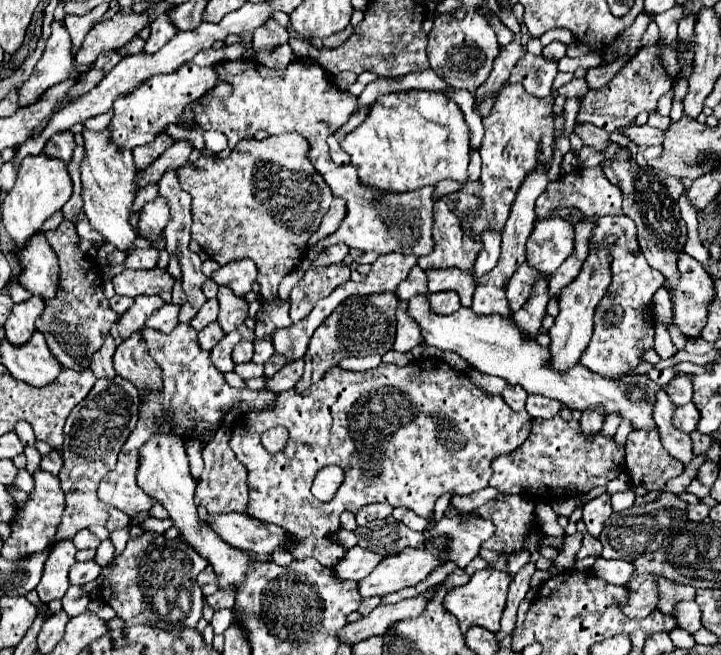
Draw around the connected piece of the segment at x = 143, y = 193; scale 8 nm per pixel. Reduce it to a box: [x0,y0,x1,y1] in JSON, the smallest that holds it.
[132,184,159,214]

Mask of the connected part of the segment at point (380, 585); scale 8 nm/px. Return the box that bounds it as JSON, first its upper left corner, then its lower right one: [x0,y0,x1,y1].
[358,546,446,598]

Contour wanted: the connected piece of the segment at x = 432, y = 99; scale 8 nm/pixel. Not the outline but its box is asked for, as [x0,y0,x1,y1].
[342,90,470,194]

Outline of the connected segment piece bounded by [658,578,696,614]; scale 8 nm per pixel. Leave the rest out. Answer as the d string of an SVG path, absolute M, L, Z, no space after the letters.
M658 580L660 584L660 602L658 602L658 610L662 610L664 614L672 614L676 604L680 600L694 600L696 590L688 584L674 584L668 580Z

